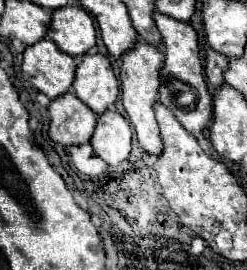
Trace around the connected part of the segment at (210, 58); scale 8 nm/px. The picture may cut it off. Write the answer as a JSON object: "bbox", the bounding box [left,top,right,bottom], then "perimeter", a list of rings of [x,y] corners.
{"bbox":[202,43,228,87],"perimeter":[[[206,43],[202,45],[202,49],[204,49],[204,71],[206,71],[206,77],[208,77],[208,81],[214,87],[220,87],[224,83],[222,73],[224,73],[224,67],[228,67],[228,57],[224,57],[218,51],[210,49]]]}

